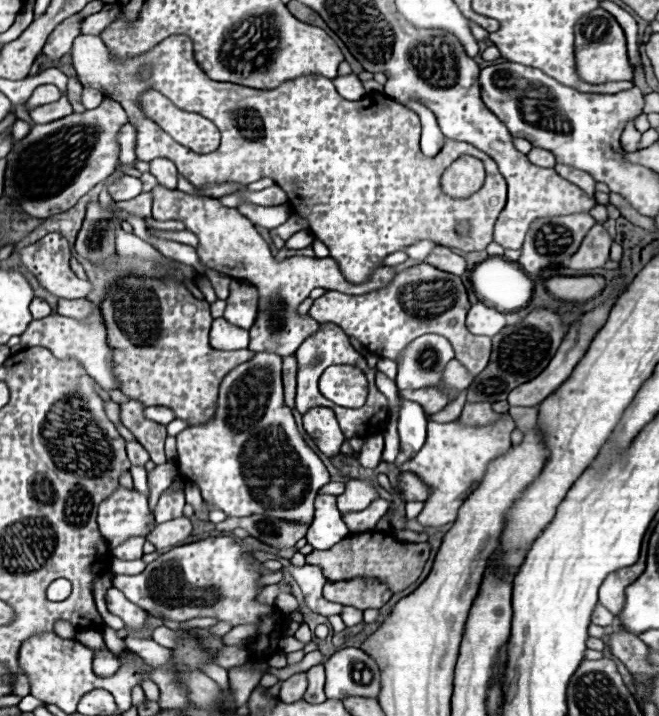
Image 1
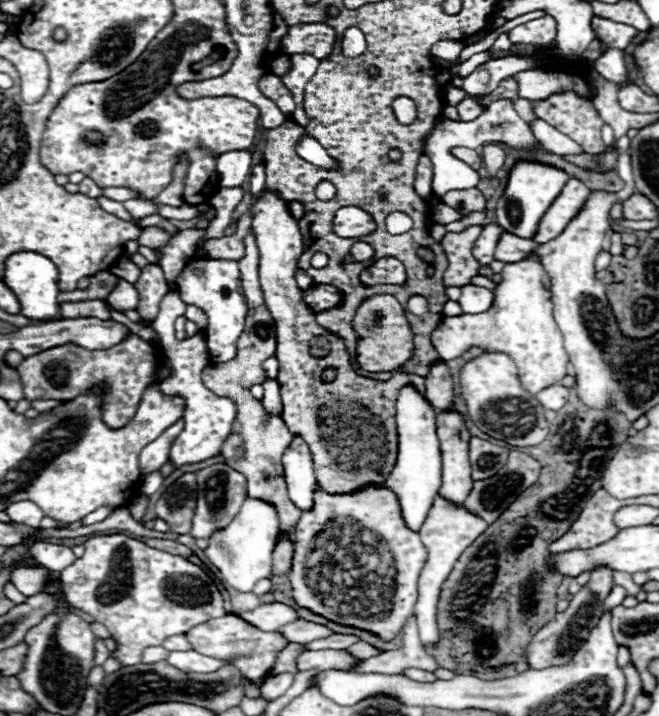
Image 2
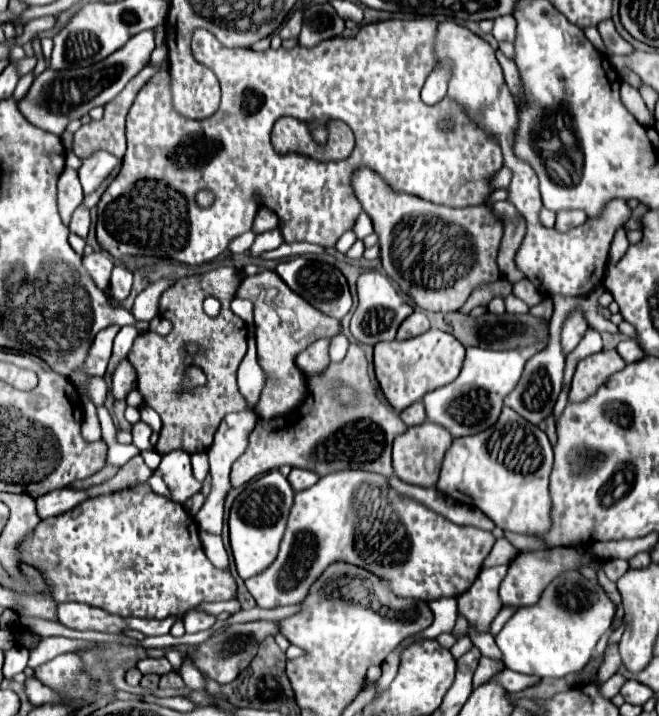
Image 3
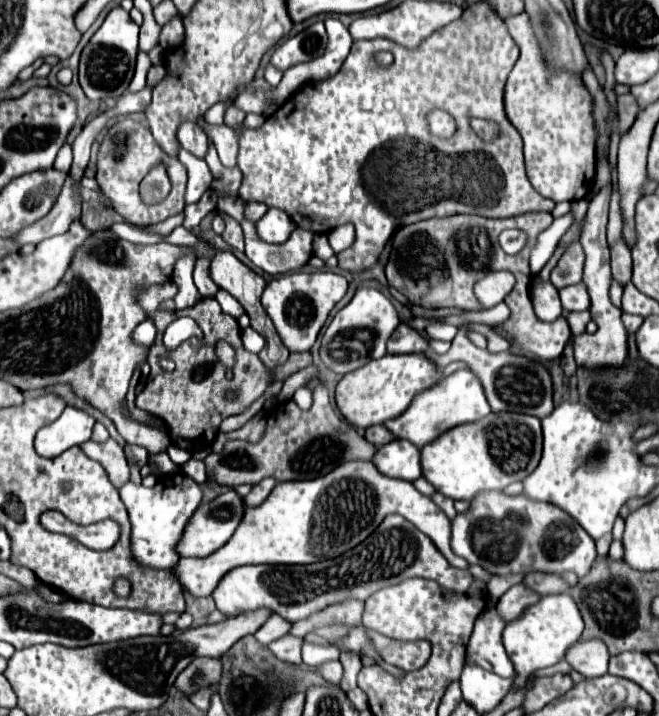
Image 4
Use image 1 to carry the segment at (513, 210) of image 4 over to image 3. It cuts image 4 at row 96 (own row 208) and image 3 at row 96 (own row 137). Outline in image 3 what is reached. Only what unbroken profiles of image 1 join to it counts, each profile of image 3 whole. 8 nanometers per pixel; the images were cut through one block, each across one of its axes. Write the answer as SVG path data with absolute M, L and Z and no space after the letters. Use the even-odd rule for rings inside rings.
M431 16L394 18L366 24L354 38L330 38L312 48L280 46L278 50L268 48L264 52L252 48L226 48L208 30L196 30L192 36L192 54L196 62L210 68L220 80L220 108L210 118L186 120L176 114L170 104L168 72L158 72L158 76L144 84L126 116L128 150L122 158L122 168L98 202L98 244L120 262L132 256L156 256L198 266L226 252L234 238L252 228L260 206L266 206L278 214L286 242L312 242L330 248L342 232L354 226L360 212L360 204L350 188L350 172L360 166L378 172L392 184L392 188L416 194L434 204L454 208L484 204L486 196L492 192L488 178L502 168L502 152L498 144L486 140L458 104L442 100L428 106L420 98L424 80L430 70L434 70L432 44L436 26L438 22ZM282 116L310 122L312 134L320 144L326 142L324 122L342 120L352 128L356 146L348 158L338 162L320 162L296 152L280 154L270 142L270 132L274 122ZM444 120L452 122L448 130L440 128L440 122ZM200 190L210 190L214 194L212 206L202 208L196 204L196 194ZM182 194L186 196L188 210L182 210Z

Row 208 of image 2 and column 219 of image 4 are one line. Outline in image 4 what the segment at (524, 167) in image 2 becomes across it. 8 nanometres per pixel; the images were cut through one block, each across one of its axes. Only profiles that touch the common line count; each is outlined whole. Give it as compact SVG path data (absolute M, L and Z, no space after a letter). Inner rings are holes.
M232 490L222 492L220 496L216 496L214 500L206 502L206 504L200 504L200 508L194 512L194 516L190 516L190 520L186 522L186 528L182 532L182 540L178 542L178 548L176 548L178 556L180 558L210 556L212 552L216 552L220 546L224 546L230 540L230 536L234 534L234 530L238 528L238 524L242 520L242 514L244 514L242 496L238 496Z

